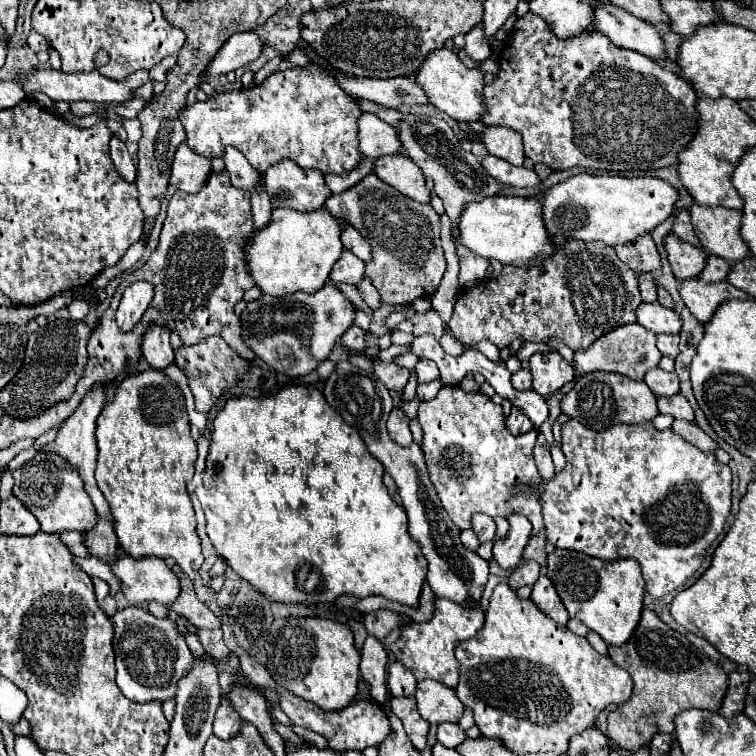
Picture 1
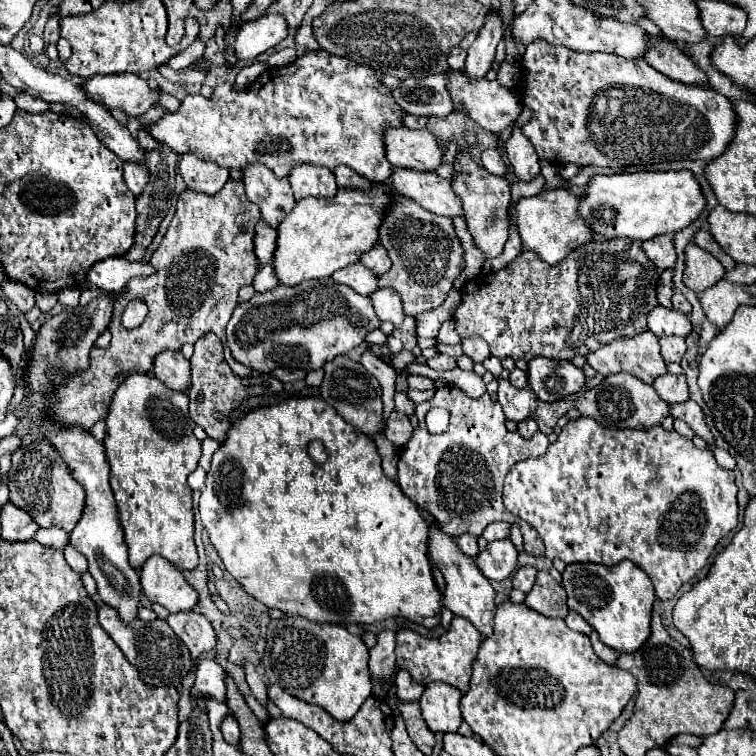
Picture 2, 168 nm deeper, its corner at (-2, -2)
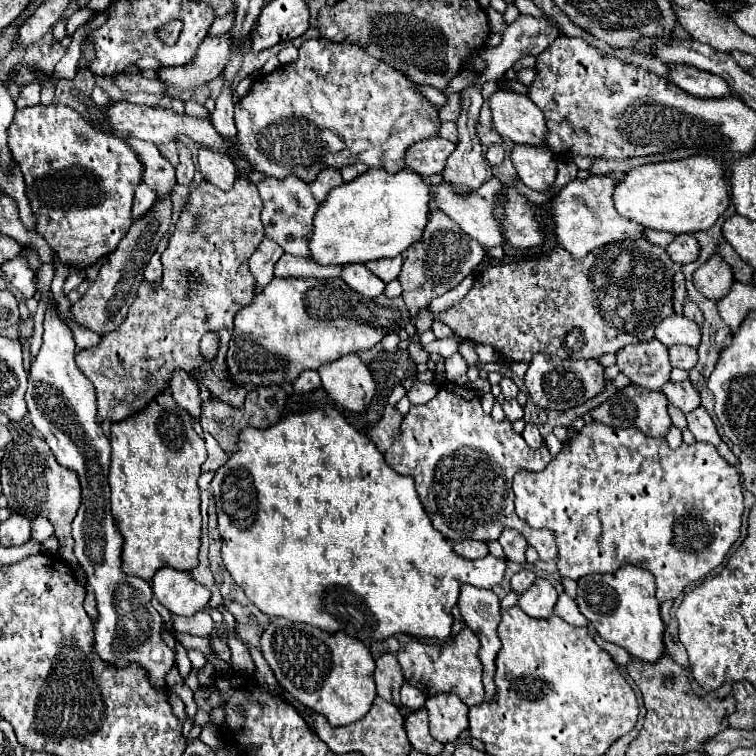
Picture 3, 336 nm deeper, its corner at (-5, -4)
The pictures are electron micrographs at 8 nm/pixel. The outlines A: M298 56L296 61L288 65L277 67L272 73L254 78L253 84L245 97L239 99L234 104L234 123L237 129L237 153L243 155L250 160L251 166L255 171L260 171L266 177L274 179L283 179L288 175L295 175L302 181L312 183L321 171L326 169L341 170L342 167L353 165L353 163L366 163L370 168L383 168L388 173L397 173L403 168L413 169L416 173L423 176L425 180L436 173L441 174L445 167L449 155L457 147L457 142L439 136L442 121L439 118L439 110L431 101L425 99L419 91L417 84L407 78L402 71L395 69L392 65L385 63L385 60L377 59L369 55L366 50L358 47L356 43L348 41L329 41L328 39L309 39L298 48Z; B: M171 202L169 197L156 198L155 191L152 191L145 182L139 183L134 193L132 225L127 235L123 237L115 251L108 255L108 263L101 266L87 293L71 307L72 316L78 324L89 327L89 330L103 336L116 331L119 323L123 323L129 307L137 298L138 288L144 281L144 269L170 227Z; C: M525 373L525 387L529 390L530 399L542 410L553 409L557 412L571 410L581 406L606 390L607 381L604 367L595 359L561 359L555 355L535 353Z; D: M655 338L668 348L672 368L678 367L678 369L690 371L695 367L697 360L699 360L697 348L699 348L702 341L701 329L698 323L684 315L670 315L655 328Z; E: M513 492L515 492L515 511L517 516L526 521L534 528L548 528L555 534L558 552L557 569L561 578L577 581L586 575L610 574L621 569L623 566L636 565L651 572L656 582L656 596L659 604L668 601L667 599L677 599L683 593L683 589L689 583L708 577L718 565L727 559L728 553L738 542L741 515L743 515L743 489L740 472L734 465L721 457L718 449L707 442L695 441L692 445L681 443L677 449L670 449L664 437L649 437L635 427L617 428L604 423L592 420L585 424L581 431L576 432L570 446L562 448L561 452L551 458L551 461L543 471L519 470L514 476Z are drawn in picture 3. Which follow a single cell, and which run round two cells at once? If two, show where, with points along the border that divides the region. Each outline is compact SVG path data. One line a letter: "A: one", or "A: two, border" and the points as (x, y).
A: two, border (438, 136), (430, 136), (416, 142), (404, 154), (406, 167)
B: two, border (158, 198), (144, 217), (139, 221), (132, 222)
C: one
D: two, border (667, 347), (679, 343), (696, 348)
E: one

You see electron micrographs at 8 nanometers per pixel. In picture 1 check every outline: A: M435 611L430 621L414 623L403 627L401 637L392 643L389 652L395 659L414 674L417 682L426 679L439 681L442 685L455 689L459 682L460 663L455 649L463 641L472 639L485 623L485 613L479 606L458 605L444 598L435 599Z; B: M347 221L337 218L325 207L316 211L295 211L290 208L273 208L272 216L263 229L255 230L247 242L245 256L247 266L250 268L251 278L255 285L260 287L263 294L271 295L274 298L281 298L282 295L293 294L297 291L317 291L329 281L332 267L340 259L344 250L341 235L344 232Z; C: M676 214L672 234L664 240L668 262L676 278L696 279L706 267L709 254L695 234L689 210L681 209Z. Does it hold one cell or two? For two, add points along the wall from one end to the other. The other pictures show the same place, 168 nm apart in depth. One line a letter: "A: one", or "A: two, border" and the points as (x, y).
A: one
B: one
C: two, border (672, 234), (687, 241), (701, 248)

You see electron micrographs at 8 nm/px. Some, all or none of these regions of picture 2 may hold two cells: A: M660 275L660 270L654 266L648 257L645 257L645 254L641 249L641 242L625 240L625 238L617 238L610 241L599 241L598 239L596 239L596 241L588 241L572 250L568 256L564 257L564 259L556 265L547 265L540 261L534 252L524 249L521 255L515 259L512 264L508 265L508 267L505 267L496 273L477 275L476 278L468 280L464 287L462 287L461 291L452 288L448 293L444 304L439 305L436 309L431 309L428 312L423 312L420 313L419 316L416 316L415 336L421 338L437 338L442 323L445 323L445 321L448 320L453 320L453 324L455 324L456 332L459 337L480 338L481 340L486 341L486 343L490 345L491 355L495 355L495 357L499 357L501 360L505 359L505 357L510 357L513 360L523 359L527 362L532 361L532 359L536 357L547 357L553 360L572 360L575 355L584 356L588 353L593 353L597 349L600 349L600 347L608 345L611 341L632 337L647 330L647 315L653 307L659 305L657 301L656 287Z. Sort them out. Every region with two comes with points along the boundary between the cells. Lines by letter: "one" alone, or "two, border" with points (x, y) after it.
A: two, border (461, 291), (460, 302), (452, 313), (453, 319)

